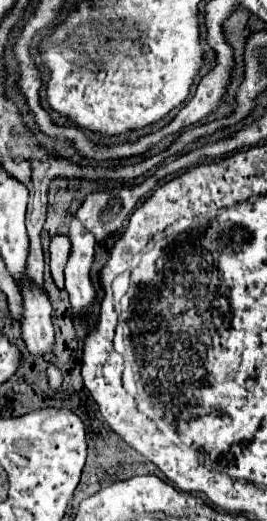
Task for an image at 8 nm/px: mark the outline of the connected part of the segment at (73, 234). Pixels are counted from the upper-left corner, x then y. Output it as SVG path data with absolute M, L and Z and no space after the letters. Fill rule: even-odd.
M72 217L70 229L68 229L68 239L72 243L72 251L68 257L68 263L64 267L66 275L66 291L70 295L70 303L74 311L86 311L84 307L92 305L96 289L88 277L88 271L92 267L94 259L94 245L96 239L94 235L78 221L78 217Z

